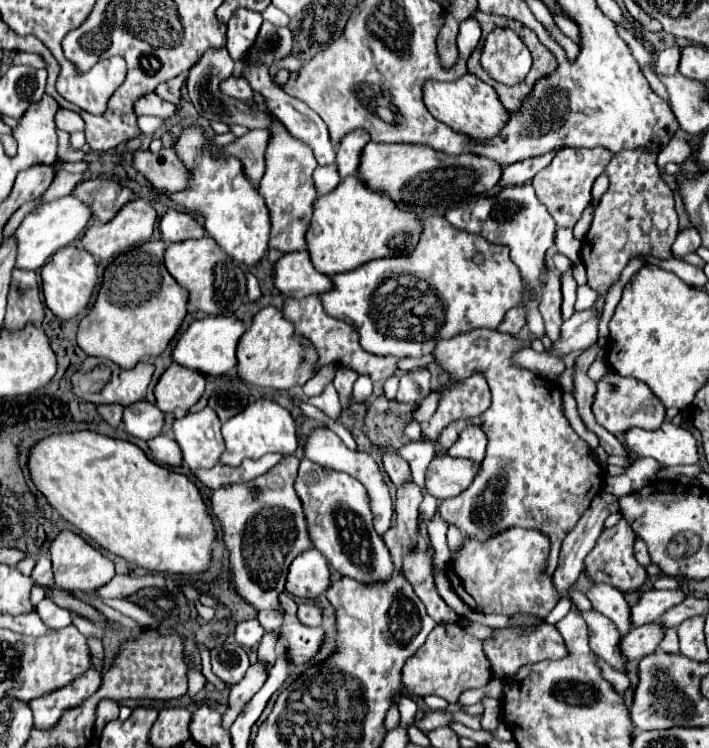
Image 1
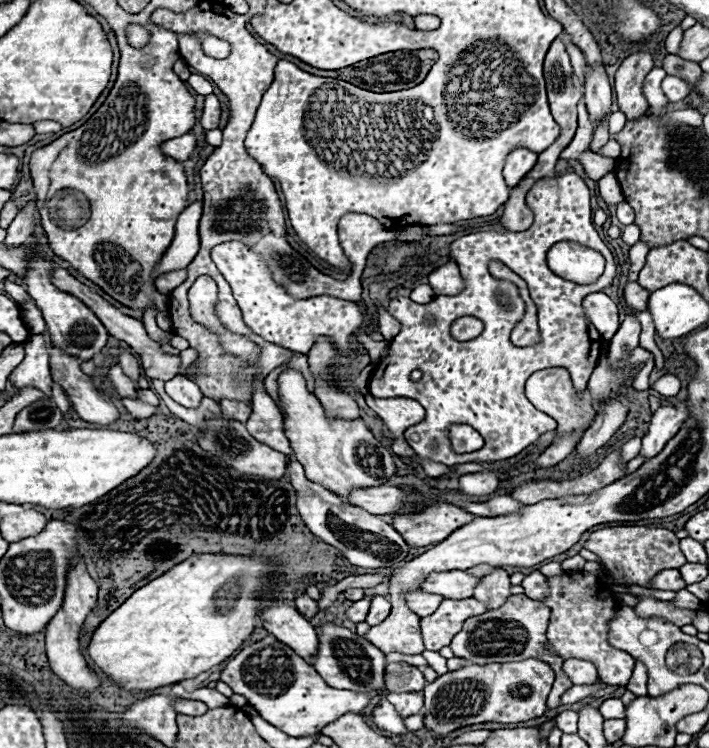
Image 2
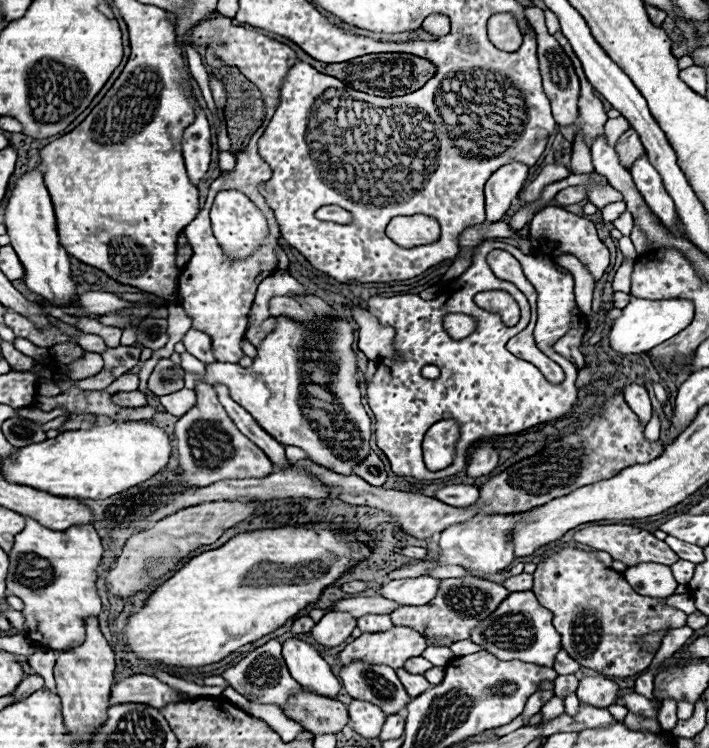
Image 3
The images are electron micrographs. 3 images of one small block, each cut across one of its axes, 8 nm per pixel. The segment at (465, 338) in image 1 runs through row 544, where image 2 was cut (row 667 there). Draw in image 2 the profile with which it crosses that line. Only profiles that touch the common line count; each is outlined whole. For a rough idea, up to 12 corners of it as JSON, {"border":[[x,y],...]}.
{"border":[[524,594],[464,622],[450,648],[474,664],[538,658],[572,688],[546,650],[550,608]]}

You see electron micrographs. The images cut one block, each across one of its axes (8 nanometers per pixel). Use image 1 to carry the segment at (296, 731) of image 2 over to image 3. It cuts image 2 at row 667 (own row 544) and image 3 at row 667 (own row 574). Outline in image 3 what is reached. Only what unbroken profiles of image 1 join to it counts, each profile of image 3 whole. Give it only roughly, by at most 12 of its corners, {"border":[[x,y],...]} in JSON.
{"border":[[276,640],[222,674],[248,700],[284,708],[292,690]]}

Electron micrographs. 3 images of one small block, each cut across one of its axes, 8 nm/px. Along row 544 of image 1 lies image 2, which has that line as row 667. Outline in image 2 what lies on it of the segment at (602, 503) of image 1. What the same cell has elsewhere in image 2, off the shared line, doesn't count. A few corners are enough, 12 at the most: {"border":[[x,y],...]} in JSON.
{"border":[[570,658],[562,670],[576,686],[598,680],[592,662]]}

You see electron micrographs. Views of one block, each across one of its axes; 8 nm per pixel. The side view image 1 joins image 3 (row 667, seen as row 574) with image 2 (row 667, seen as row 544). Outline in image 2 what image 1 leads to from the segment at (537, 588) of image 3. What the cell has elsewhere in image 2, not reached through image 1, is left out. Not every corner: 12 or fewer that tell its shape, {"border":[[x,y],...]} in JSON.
{"border":[[584,570],[548,578],[548,642],[626,686],[634,658],[608,644],[620,604]]}

